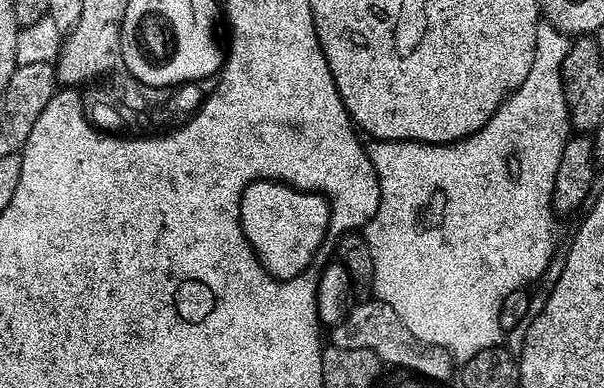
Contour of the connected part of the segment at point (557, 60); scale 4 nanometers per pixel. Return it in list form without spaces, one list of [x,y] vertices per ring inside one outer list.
[[[541,24],[537,28],[537,40],[535,41],[535,59],[533,60],[533,68],[529,68],[529,76],[525,76],[525,80],[512,94],[506,98],[497,108],[497,112],[493,112],[493,116],[487,121],[477,132],[473,132],[467,138],[463,138],[460,142],[449,142],[446,144],[428,144],[425,142],[380,142],[372,141],[369,146],[371,155],[371,163],[375,169],[375,174],[379,177],[379,207],[377,212],[366,224],[365,237],[369,244],[369,252],[373,252],[373,276],[375,284],[373,294],[378,301],[389,304],[389,308],[393,308],[393,312],[397,312],[397,316],[401,320],[401,324],[405,324],[405,328],[409,328],[409,332],[418,342],[422,342],[424,347],[438,348],[440,351],[446,352],[452,359],[466,360],[472,358],[477,352],[488,350],[494,346],[500,345],[504,341],[505,331],[501,328],[499,317],[501,316],[501,304],[505,304],[505,296],[509,296],[509,292],[517,292],[518,290],[530,287],[530,282],[535,282],[547,270],[547,265],[551,262],[551,257],[555,254],[555,221],[557,215],[555,207],[551,205],[551,193],[553,192],[553,180],[557,176],[557,164],[561,164],[561,152],[565,152],[565,144],[567,139],[572,137],[573,127],[571,125],[571,117],[567,111],[567,101],[565,100],[565,92],[563,91],[563,61],[569,52],[572,39],[568,35],[562,34],[556,26],[550,24]]]

